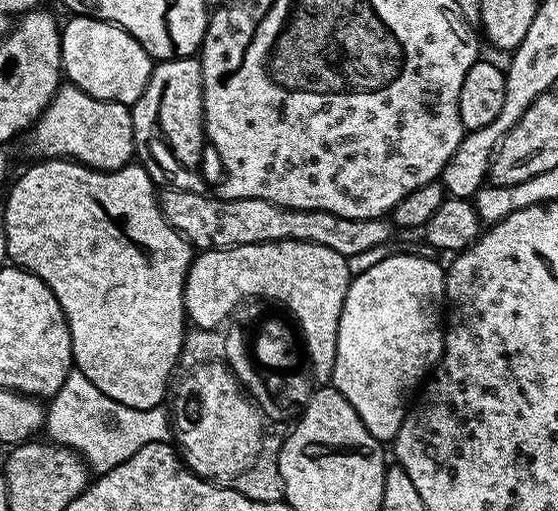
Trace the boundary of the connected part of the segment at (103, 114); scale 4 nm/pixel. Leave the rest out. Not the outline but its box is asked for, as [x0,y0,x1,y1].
[29,84,135,170]

